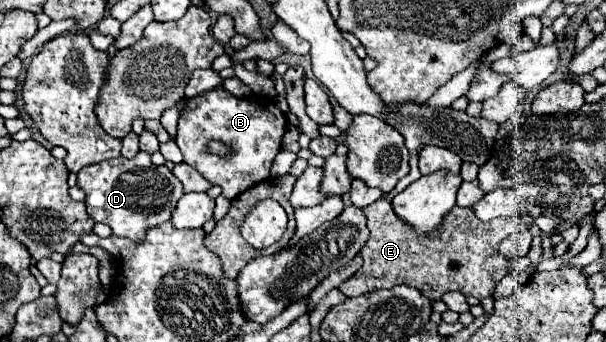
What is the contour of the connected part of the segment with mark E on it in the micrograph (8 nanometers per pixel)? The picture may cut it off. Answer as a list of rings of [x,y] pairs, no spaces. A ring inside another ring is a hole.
[[[379,199],[363,213],[367,217],[371,235],[361,249],[363,267],[339,287],[347,297],[359,297],[375,289],[391,289],[405,283],[409,287],[417,287],[431,301],[441,299],[447,291],[461,291],[465,297],[475,297],[481,301],[485,297],[491,297],[495,285],[507,275],[513,265],[511,259],[497,253],[499,241],[503,241],[511,233],[527,229],[527,225],[519,217],[493,219],[485,223],[477,219],[473,209],[453,207],[435,233],[417,235],[409,225],[401,223],[401,219],[393,213],[391,203],[385,199]]]

